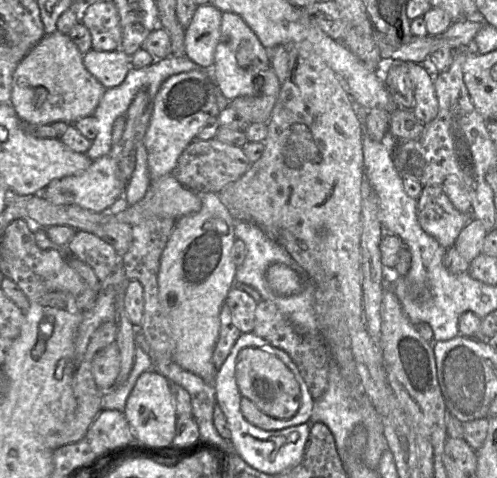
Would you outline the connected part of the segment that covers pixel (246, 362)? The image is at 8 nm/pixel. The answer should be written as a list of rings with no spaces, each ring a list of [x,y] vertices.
[[[245,347],[236,360],[236,381],[242,397],[251,400],[266,415],[276,419],[290,419],[301,407],[300,385],[290,369],[275,355],[261,348]]]

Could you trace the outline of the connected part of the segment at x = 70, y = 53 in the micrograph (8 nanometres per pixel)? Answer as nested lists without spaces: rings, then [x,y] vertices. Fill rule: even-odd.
[[[58,30],[45,35],[21,60],[12,77],[10,104],[18,118],[32,124],[52,124],[62,121],[75,124],[79,119],[93,115],[106,88],[85,68],[83,54],[68,34]]]

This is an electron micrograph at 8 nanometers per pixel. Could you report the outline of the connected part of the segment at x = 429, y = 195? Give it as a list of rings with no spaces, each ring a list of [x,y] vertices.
[[[442,185],[424,186],[417,200],[417,216],[423,230],[448,249],[472,218],[455,208]]]

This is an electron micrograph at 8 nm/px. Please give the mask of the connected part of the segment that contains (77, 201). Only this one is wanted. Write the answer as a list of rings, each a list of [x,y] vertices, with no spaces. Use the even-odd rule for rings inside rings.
[[[102,156],[92,161],[85,171],[50,182],[41,192],[41,196],[55,205],[75,205],[92,212],[103,212],[117,199],[124,196],[126,183],[120,177],[115,160]]]

